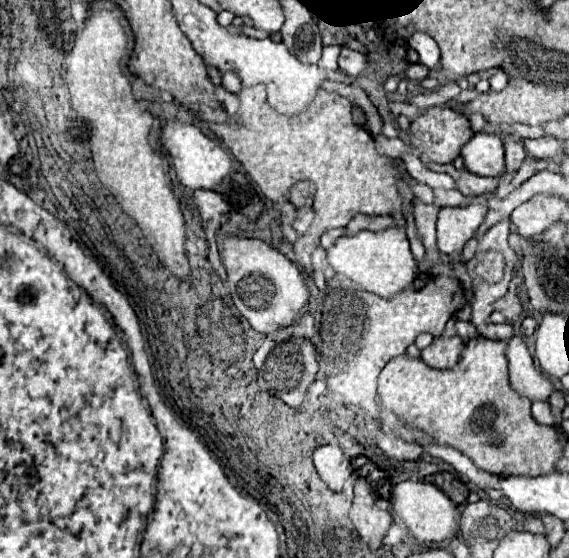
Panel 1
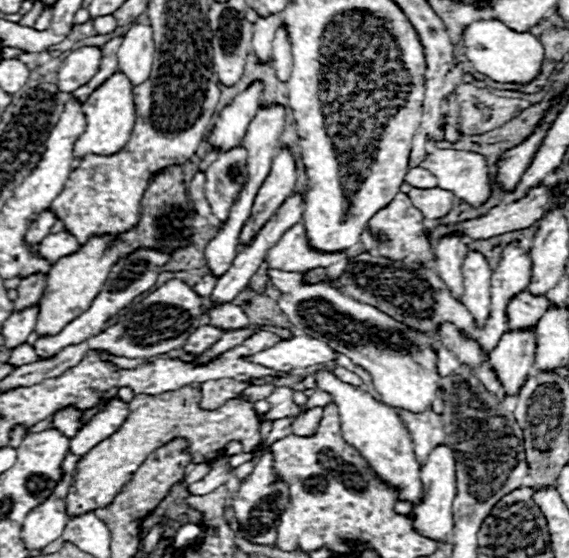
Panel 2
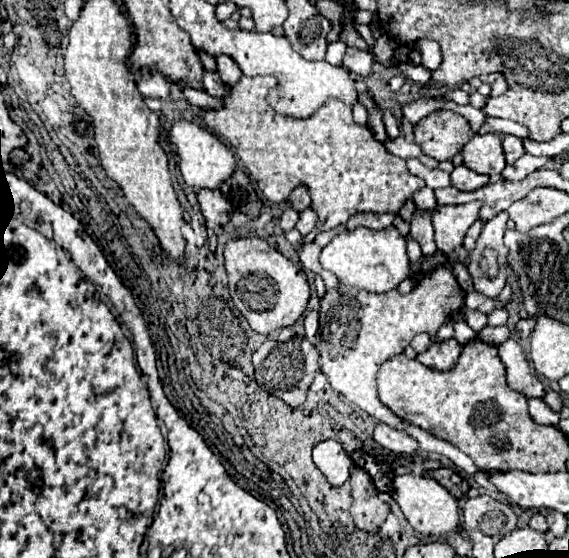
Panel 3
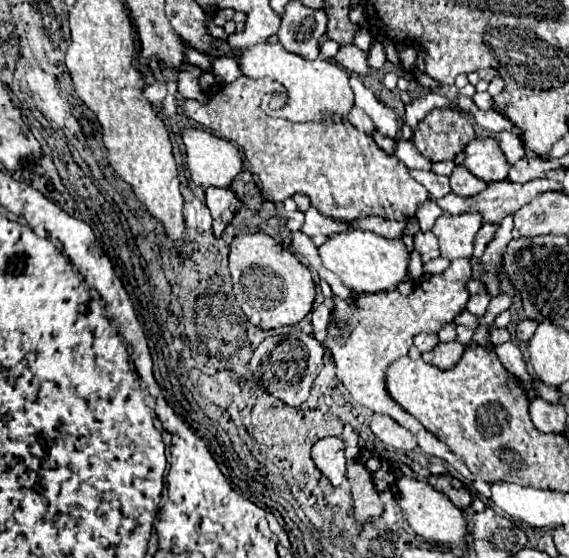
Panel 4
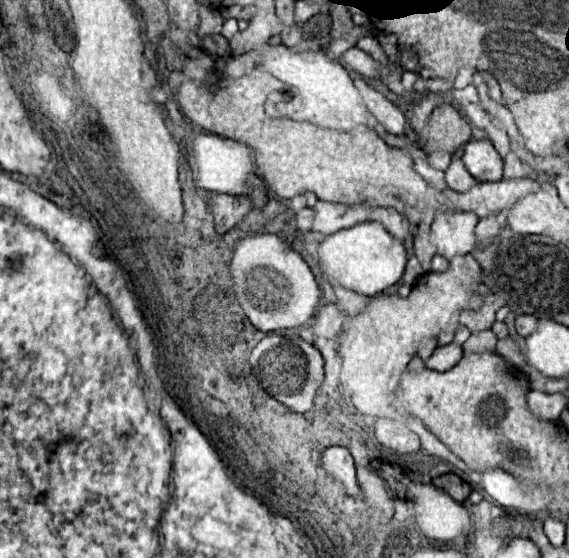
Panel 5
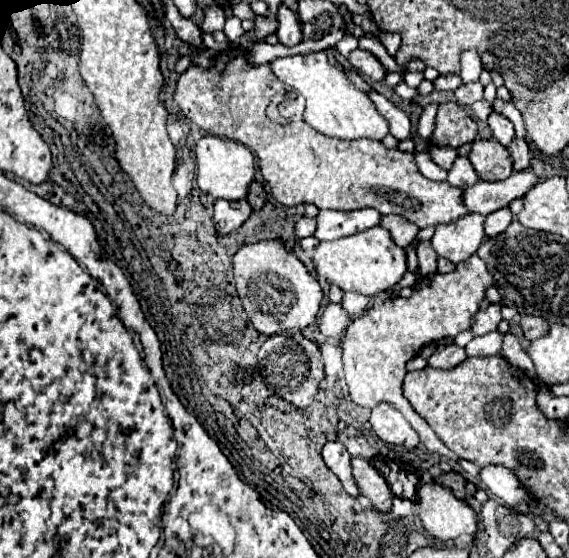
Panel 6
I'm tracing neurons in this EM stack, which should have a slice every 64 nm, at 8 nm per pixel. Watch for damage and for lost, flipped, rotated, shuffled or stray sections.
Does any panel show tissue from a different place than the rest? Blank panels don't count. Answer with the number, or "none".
2

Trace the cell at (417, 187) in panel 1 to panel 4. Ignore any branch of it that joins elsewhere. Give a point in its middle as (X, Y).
(428, 212)

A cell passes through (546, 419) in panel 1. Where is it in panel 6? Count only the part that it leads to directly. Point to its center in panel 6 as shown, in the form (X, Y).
(554, 408)

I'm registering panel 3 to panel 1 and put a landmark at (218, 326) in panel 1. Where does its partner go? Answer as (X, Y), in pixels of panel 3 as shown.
(219, 327)

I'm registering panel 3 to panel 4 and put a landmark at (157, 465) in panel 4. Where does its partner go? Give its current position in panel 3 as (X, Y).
(160, 460)

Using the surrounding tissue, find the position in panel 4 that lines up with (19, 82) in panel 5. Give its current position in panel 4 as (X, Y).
(15, 79)

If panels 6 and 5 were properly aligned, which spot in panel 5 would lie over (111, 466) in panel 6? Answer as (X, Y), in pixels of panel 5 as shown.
(112, 471)

